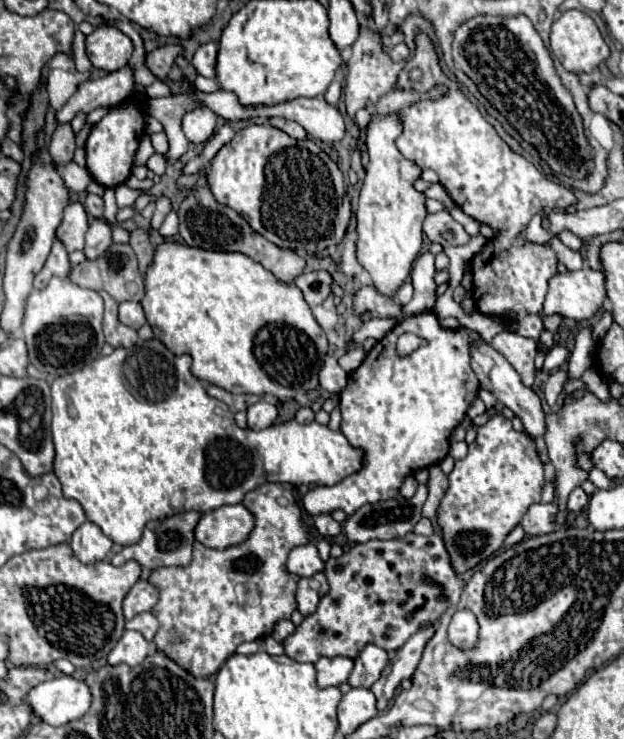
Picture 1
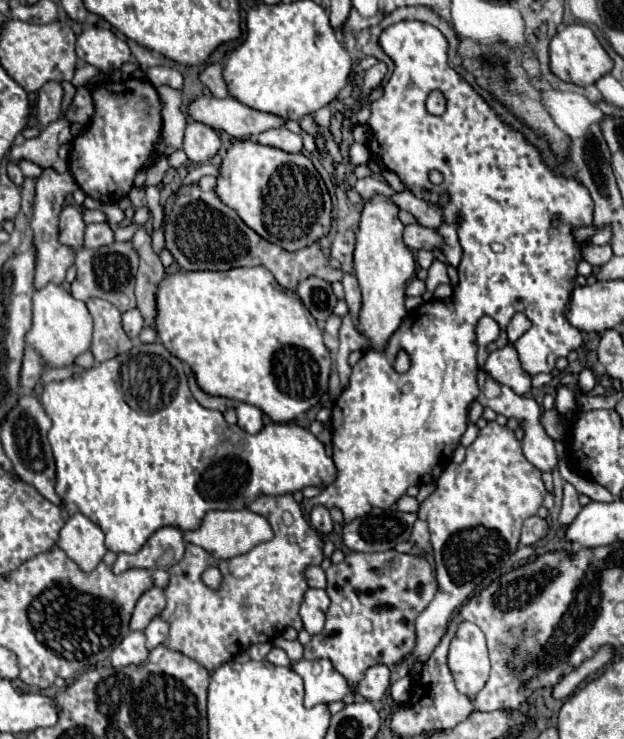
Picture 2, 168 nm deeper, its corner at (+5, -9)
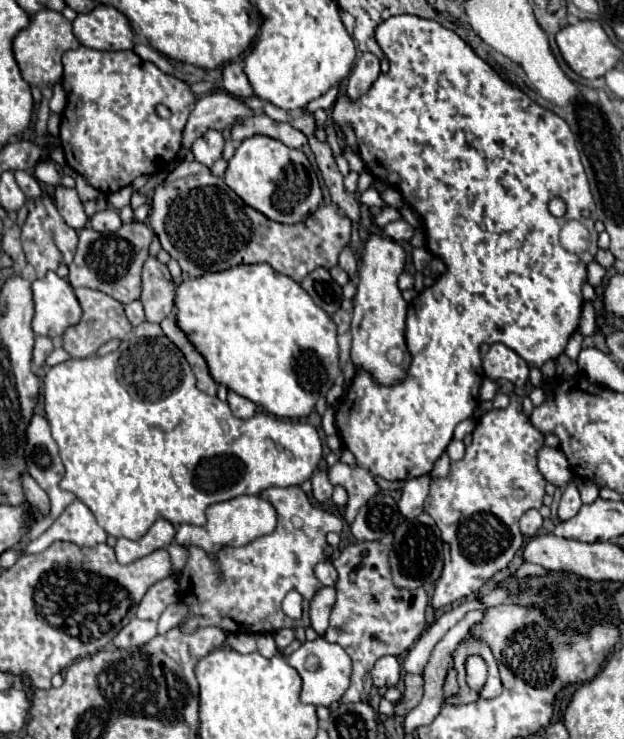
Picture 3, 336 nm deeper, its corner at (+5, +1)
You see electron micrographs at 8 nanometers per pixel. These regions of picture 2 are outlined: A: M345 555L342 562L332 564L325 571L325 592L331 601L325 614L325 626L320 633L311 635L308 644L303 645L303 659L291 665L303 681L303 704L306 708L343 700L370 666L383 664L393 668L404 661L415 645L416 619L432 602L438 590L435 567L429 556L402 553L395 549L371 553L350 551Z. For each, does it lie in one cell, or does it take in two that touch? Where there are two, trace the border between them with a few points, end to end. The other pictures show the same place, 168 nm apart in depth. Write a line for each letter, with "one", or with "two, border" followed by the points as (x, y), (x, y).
A: two, border (303, 659), (327, 659), (350, 686)

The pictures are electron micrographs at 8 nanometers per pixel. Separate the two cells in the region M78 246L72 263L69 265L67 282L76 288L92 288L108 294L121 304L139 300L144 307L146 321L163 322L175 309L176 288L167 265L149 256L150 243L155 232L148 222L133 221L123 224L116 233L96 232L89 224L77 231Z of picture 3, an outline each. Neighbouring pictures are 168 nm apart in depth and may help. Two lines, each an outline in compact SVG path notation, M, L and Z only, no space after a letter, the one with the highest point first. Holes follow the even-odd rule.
M133 221L123 224L116 233L96 232L89 224L77 231L78 246L72 263L69 265L67 282L76 288L92 288L108 294L121 304L139 300L142 290L142 272L144 263L149 257L150 243L155 232L148 222Z
M150 256L144 263L141 278L142 290L139 301L144 307L146 321L163 322L164 318L176 310L177 284L174 283L167 265Z

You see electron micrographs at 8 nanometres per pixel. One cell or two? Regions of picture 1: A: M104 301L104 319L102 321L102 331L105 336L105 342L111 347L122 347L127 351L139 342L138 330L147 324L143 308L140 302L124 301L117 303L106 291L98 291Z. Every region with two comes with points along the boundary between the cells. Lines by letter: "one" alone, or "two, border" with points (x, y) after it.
A: two, border (119, 303), (117, 317), (127, 326), (137, 330)

